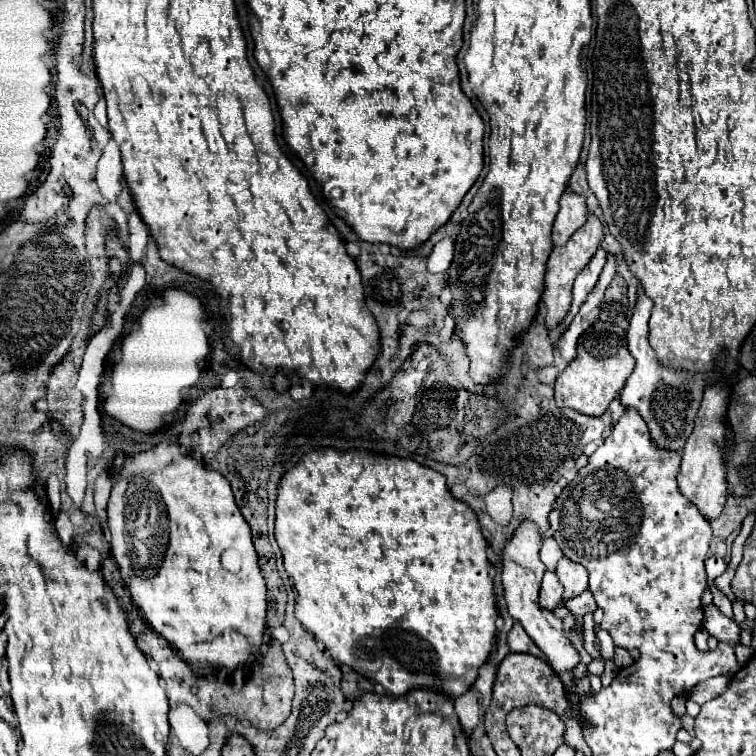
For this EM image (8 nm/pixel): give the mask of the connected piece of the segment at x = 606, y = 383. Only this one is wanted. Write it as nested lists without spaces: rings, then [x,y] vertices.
[[[601,322],[593,324],[577,342],[577,356],[575,360],[557,376],[555,380],[555,402],[559,408],[573,408],[587,416],[601,416],[611,400],[619,396],[627,376],[633,370],[635,360],[627,350],[625,330],[621,328],[621,344],[617,336],[603,326]]]

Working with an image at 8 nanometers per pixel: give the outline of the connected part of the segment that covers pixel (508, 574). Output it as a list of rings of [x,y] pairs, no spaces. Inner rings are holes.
[[[525,518],[521,520],[519,528],[513,532],[513,536],[507,540],[505,548],[501,550],[501,580],[503,580],[503,596],[507,602],[507,610],[509,614],[523,624],[525,632],[533,638],[533,642],[547,654],[551,668],[555,670],[555,674],[563,680],[563,684],[567,686],[567,694],[569,700],[579,706],[579,700],[575,698],[575,690],[573,684],[575,680],[569,676],[569,670],[577,666],[579,662],[579,654],[577,650],[571,646],[567,634],[563,632],[563,622],[559,618],[549,618],[551,614],[547,610],[543,610],[537,604],[537,596],[539,596],[539,584],[541,578],[545,574],[545,564],[539,558],[539,550],[543,544],[543,536],[539,534],[539,528],[533,520]]]

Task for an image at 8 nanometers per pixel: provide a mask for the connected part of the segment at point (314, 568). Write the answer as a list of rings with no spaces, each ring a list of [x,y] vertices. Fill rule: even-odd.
[[[313,448],[309,450],[287,474],[281,476],[277,486],[275,502],[275,540],[283,554],[283,566],[287,576],[295,586],[295,616],[297,620],[315,636],[317,642],[325,644],[329,654],[337,664],[347,664],[359,674],[379,682],[389,694],[403,696],[413,686],[439,688],[453,698],[467,692],[475,678],[479,666],[487,660],[491,652],[491,640],[495,636],[497,606],[493,594],[493,580],[489,578],[489,560],[485,554],[485,538],[479,530],[475,512],[451,496],[443,474],[429,470],[427,466],[413,462],[411,458],[379,456],[363,450],[341,452],[335,448]]]

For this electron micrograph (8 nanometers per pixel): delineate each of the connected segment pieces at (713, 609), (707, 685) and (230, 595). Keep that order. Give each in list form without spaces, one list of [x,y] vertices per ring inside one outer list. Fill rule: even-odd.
[[[707,606],[705,608],[705,618],[703,618],[703,628],[707,628],[707,632],[717,638],[719,642],[731,642],[731,646],[737,646],[741,628],[727,616],[723,616],[717,606]]]
[[[729,676],[709,678],[709,680],[705,680],[705,682],[699,682],[699,684],[689,692],[689,698],[701,706],[701,704],[705,704],[705,702],[717,698],[719,694],[723,694],[723,692],[727,690],[729,682],[731,682]]]
[[[161,442],[147,452],[131,454],[125,458],[111,490],[107,524],[111,532],[111,554],[121,568],[121,578],[127,582],[131,598],[151,628],[173,644],[197,674],[205,676],[219,668],[233,672],[237,666],[251,666],[255,662],[263,644],[267,590],[249,524],[243,520],[229,480],[223,474],[207,472],[195,458],[181,454],[181,446],[173,442]],[[191,654],[207,654],[207,660],[195,660]]]

